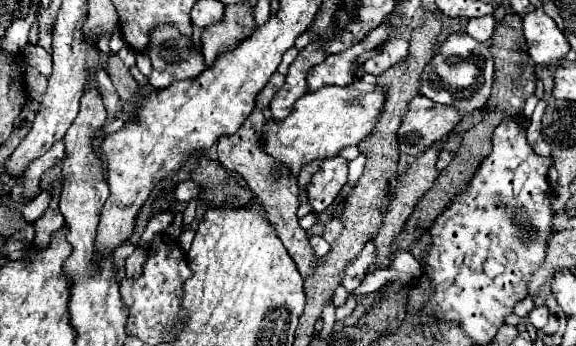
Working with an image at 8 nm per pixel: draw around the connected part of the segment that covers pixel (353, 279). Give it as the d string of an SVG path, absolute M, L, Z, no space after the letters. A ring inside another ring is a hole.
M367 243L365 249L363 249L363 251L351 261L351 265L345 267L345 271L343 271L343 279L341 279L341 285L343 285L349 293L351 293L351 291L363 281L365 271L369 269L373 257L375 257L375 247L373 247L373 243Z

